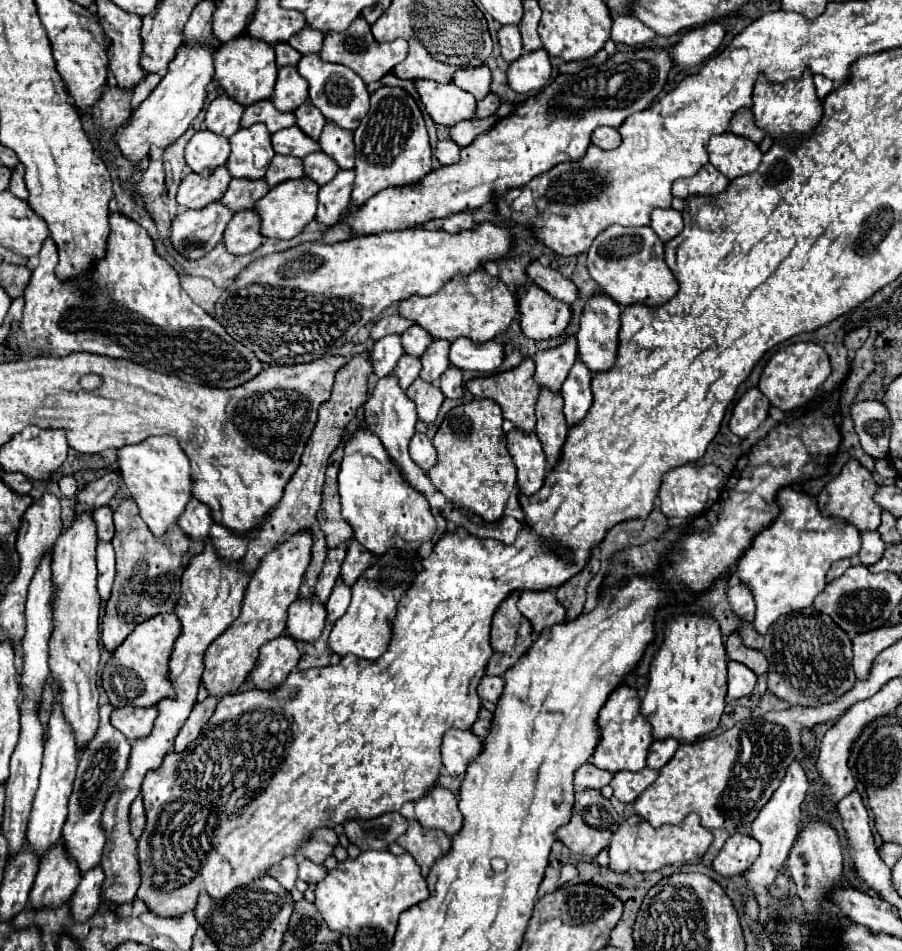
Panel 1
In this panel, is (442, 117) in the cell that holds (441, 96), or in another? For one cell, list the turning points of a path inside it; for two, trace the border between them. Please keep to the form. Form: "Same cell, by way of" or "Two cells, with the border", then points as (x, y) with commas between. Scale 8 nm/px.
Same cell, by way of (439, 108)

